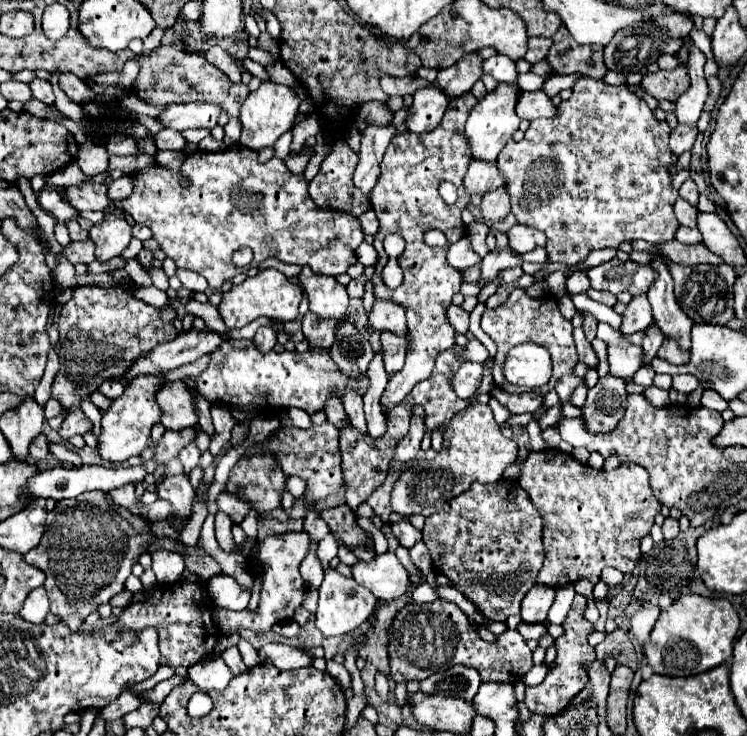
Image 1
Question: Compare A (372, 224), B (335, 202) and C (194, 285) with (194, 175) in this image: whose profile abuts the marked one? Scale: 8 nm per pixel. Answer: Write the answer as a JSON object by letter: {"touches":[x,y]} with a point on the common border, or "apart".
{"A":{"touches":[361,227]},"B":{"touches":[327,207]},"C":{"touches":[197,273]}}

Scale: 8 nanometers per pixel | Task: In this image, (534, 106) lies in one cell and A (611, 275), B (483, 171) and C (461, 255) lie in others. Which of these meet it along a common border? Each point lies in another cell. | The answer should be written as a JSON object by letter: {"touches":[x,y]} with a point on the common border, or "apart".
{"A":"apart","B":"apart","C":"apart"}

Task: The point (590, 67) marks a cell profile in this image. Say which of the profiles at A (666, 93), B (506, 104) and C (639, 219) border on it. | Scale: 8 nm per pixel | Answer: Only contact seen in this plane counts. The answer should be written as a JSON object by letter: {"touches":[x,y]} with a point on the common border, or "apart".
{"A":"apart","B":"apart","C":{"touches":[592,77]}}

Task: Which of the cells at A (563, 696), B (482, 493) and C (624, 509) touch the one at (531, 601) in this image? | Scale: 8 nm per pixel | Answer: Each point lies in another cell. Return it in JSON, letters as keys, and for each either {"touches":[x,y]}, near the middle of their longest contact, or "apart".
{"A":"apart","B":{"touches":[524,596]},"C":{"touches":[546,585]}}

